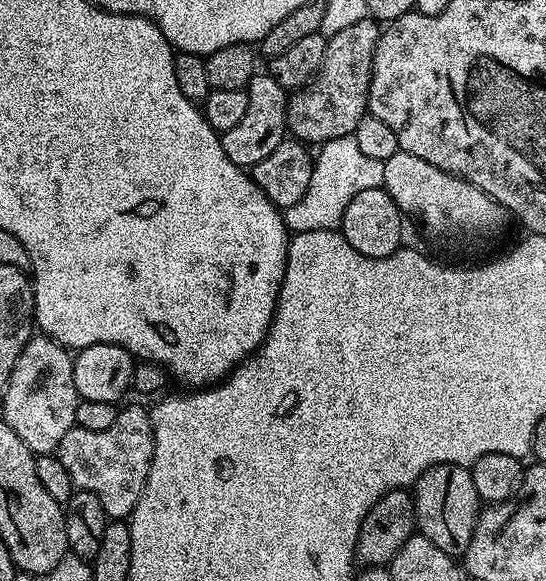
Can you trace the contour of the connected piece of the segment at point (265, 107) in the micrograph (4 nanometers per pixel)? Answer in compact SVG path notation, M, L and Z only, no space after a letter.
M257 73L247 85L248 104L246 113L242 117L239 125L234 125L234 129L223 132L220 135L222 149L226 149L226 157L234 161L234 165L251 169L262 161L262 157L270 157L274 149L289 134L288 130L288 101L289 92L284 90L274 77L267 73Z

